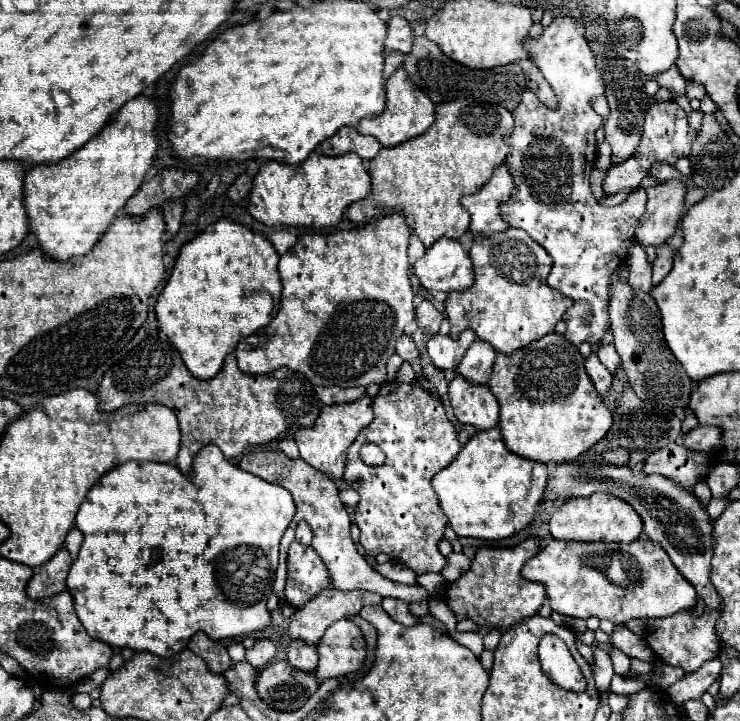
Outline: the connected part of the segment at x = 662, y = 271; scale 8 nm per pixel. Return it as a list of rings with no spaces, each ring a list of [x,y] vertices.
[[[663,243],[663,245],[657,247],[657,257],[653,261],[653,285],[661,283],[663,277],[671,271],[671,267],[673,267],[673,255],[675,253],[677,251],[671,249],[667,243]]]

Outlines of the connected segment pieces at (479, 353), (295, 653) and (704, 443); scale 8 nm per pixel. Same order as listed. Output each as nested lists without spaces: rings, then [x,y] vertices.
[[[477,339],[463,355],[455,373],[465,377],[473,385],[487,385],[491,377],[493,361],[495,361],[495,349],[489,343]]]
[[[291,643],[287,649],[287,659],[293,667],[301,671],[315,671],[319,653],[317,647],[307,647],[307,643]]]
[[[697,425],[695,429],[691,429],[689,433],[683,435],[683,445],[691,447],[691,451],[703,451],[703,453],[711,453],[713,449],[721,447],[721,429],[719,427],[705,427],[705,425]]]

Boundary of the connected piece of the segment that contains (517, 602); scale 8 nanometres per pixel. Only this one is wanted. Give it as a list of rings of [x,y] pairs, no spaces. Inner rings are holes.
[[[525,539],[523,543],[509,549],[493,549],[481,547],[471,563],[471,569],[461,575],[455,583],[449,583],[443,591],[441,599],[449,605],[457,621],[471,619],[481,629],[511,629],[521,623],[525,617],[529,619],[539,611],[545,601],[545,587],[541,583],[527,583],[521,577],[521,567],[527,559],[531,559],[539,551],[537,539]]]

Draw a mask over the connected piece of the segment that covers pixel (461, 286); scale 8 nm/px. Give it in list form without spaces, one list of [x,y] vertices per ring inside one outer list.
[[[441,237],[413,265],[427,291],[467,291],[475,283],[473,263],[459,241]]]

